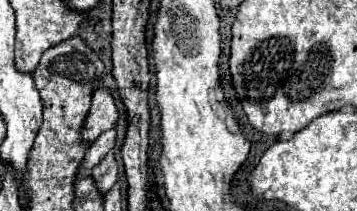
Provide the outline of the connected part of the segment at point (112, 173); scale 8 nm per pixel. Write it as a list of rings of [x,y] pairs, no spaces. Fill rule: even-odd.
[[[108,152],[104,156],[104,160],[92,168],[92,178],[94,178],[94,182],[96,182],[96,186],[102,194],[108,192],[116,184],[116,180],[118,180],[118,160],[116,160],[114,152]]]

